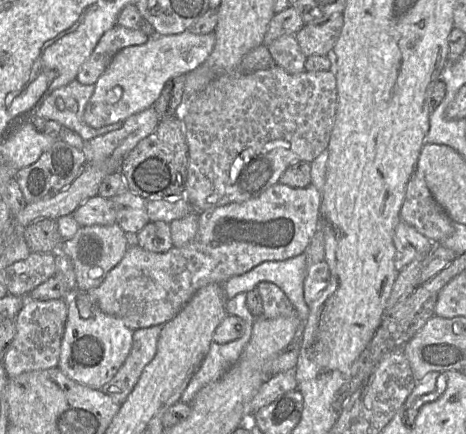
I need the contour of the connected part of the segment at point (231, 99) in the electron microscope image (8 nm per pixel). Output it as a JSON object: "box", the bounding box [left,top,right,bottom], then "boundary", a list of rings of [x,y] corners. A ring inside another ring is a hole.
{"box":[182,65,338,212],"boundary":[[[278,65],[270,68],[257,70],[246,75],[224,75],[209,84],[203,91],[197,94],[188,104],[182,113],[182,123],[185,128],[186,142],[188,147],[188,171],[186,182],[186,193],[184,198],[193,206],[195,211],[202,212],[210,208],[227,205],[230,203],[244,202],[260,196],[269,187],[279,183],[280,177],[292,164],[299,161],[311,163],[323,151],[327,149],[331,132],[335,122],[338,104],[338,93],[335,75],[329,71],[317,71],[291,74]],[[245,161],[246,165],[239,174],[232,175],[232,167],[241,165]]]}

